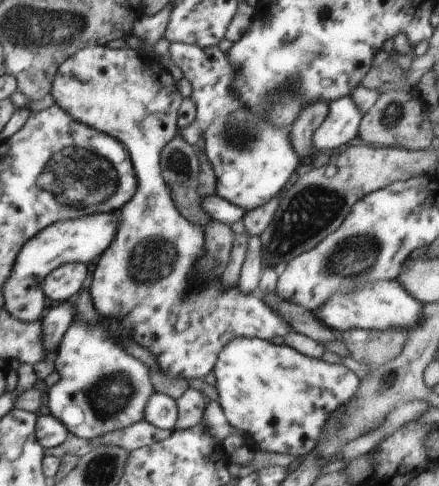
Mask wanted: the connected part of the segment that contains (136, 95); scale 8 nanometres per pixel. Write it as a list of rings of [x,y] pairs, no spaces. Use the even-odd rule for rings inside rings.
[[[92,45],[79,49],[79,51],[76,51],[65,61],[65,63],[62,63],[61,67],[58,68],[57,75],[54,75],[50,93],[55,100],[55,104],[65,110],[73,119],[84,123],[97,131],[111,135],[111,137],[120,141],[123,144],[123,147],[128,151],[128,157],[133,164],[135,175],[137,175],[137,189],[135,195],[133,195],[133,199],[131,199],[127,205],[124,205],[117,211],[116,216],[119,217],[119,219],[117,219],[117,221],[119,221],[117,233],[113,235],[113,241],[109,243],[109,247],[101,253],[94,271],[93,281],[91,281],[91,285],[89,286],[94,307],[101,317],[107,317],[107,315],[109,315],[109,317],[111,317],[111,315],[113,315],[113,317],[119,317],[121,323],[123,323],[125,327],[129,327],[127,331],[131,331],[129,338],[153,353],[153,356],[158,362],[160,371],[165,373],[165,375],[188,380],[197,377],[202,379],[207,375],[207,373],[215,367],[221,349],[223,349],[231,339],[237,339],[237,337],[250,337],[270,340],[273,339],[273,337],[285,337],[287,333],[293,332],[293,327],[289,327],[289,323],[285,323],[285,319],[279,319],[279,317],[277,317],[277,312],[273,311],[273,308],[269,307],[269,305],[265,305],[259,294],[243,295],[243,293],[239,291],[238,285],[231,287],[231,289],[223,289],[222,277],[215,279],[215,281],[205,283],[205,285],[203,285],[201,289],[197,289],[195,293],[189,293],[189,287],[191,287],[191,285],[189,285],[189,275],[193,273],[195,263],[199,263],[199,259],[201,259],[203,253],[205,253],[204,227],[199,227],[197,223],[191,223],[189,219],[185,219],[185,216],[181,215],[181,212],[175,207],[174,200],[171,199],[167,184],[161,175],[160,164],[161,151],[164,150],[165,145],[167,145],[173,137],[179,135],[177,117],[179,117],[179,107],[181,107],[181,103],[183,103],[183,98],[177,88],[177,78],[178,74],[174,70],[167,69],[151,55],[147,55],[142,51],[138,52],[127,45],[119,49]]]

